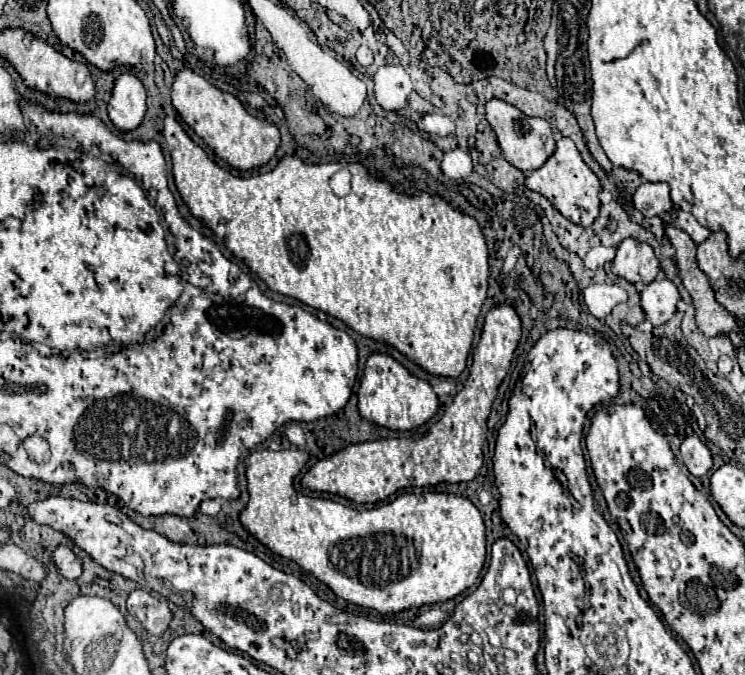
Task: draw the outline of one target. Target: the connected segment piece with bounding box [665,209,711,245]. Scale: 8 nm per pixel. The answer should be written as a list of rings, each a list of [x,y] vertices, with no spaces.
[[[681,209],[669,211],[667,217],[665,217],[665,221],[667,221],[669,225],[673,225],[673,227],[685,231],[697,245],[711,235],[711,231],[709,231],[707,227],[701,227],[691,213],[685,213],[685,211],[681,211]]]

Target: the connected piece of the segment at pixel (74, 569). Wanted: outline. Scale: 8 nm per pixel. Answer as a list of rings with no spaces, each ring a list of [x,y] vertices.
[[[57,547],[51,555],[53,565],[59,569],[59,575],[63,579],[77,579],[81,575],[81,561],[69,547]]]

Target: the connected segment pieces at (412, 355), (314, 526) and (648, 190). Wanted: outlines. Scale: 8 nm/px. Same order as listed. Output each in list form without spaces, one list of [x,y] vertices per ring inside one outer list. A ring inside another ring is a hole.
[[[165,117],[165,127],[163,127],[163,135],[165,135],[165,143],[169,147],[171,159],[173,159],[173,179],[177,185],[177,191],[183,199],[183,203],[189,207],[191,215],[201,219],[217,237],[225,239],[227,249],[241,259],[255,275],[259,275],[261,281],[267,283],[267,287],[271,291],[277,291],[285,297],[293,297],[313,309],[321,309],[327,315],[343,321],[347,327],[351,327],[353,331],[357,331],[363,337],[375,339],[379,343],[387,343],[391,347],[395,347],[399,353],[403,353],[407,359],[411,359],[415,365],[419,365],[421,369],[425,369],[431,375],[439,375],[439,377],[459,377],[467,365],[467,357],[471,351],[471,343],[473,343],[473,331],[477,325],[477,317],[481,313],[483,301],[487,297],[487,279],[489,279],[489,253],[487,253],[487,245],[485,245],[485,237],[483,231],[479,227],[479,223],[469,217],[459,213],[457,209],[453,209],[449,203],[445,203],[439,197],[431,197],[427,193],[419,193],[413,197],[401,195],[397,191],[393,191],[385,179],[377,179],[371,177],[367,173],[367,169],[359,163],[323,163],[323,165],[307,165],[297,157],[285,157],[279,161],[279,165],[265,175],[251,175],[249,179],[245,177],[235,177],[231,173],[227,173],[225,169],[217,167],[207,153],[189,139],[189,135],[185,133],[185,129],[181,127],[181,123],[173,117]],[[341,167],[347,167],[351,171],[351,191],[347,197],[339,199],[331,187],[329,187],[329,179],[331,175],[335,175]]]
[[[265,449],[265,451],[255,451],[255,453],[251,453],[245,459],[245,475],[247,475],[249,501],[247,501],[245,509],[239,513],[239,521],[245,527],[245,531],[249,531],[253,537],[257,537],[257,541],[263,543],[267,549],[271,549],[273,553],[277,553],[277,555],[281,555],[285,559],[295,561],[299,567],[303,567],[305,571],[315,575],[319,581],[323,581],[337,597],[341,597],[345,601],[351,601],[351,603],[355,603],[359,607],[375,609],[379,613],[399,613],[399,611],[405,611],[405,609],[411,609],[411,607],[421,607],[421,605],[431,605],[431,603],[439,603],[439,601],[449,601],[449,599],[457,597],[459,593],[463,593],[465,589],[469,589],[477,581],[477,577],[479,577],[479,573],[483,569],[483,563],[485,563],[485,555],[487,555],[487,551],[485,551],[487,539],[485,539],[483,517],[481,517],[479,509],[469,499],[457,497],[457,495],[451,495],[451,493],[431,493],[431,491],[425,491],[421,495],[403,493],[395,501],[385,503],[381,507],[357,511],[353,507],[341,505],[337,501],[329,501],[329,499],[320,497],[303,497],[303,495],[299,495],[293,489],[293,479],[301,471],[301,467],[307,463],[307,459],[309,459],[309,453],[307,451],[299,451],[299,449],[295,449],[295,451],[291,451],[291,449],[285,449],[285,451],[269,451],[269,449]]]
[[[643,183],[633,193],[633,205],[645,217],[655,217],[655,215],[667,213],[673,207],[667,183]]]

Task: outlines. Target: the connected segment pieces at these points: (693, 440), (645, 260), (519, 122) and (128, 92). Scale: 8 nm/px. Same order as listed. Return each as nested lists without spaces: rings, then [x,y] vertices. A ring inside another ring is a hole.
[[[691,435],[681,443],[681,461],[691,475],[701,477],[711,469],[711,451],[697,435]]]
[[[625,239],[617,247],[617,255],[613,259],[613,273],[633,285],[649,285],[659,273],[659,259],[647,243],[641,243],[637,239]]]
[[[491,99],[485,105],[487,111],[487,121],[491,123],[499,147],[503,151],[503,157],[517,167],[519,171],[533,171],[539,169],[555,151],[555,139],[553,139],[553,131],[549,127],[549,123],[545,119],[537,119],[537,117],[529,117],[523,111],[519,111],[517,107],[501,101],[501,99]]]
[[[131,73],[119,75],[109,101],[109,119],[121,133],[127,133],[139,127],[143,115],[145,115],[143,83]]]

